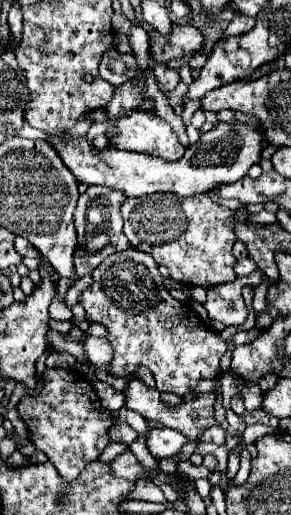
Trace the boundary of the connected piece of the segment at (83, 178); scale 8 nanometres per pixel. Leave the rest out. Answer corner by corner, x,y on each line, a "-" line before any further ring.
221,123
215,129
203,133
197,143
189,145
185,155
177,161
161,161
157,157
119,149
95,151
87,139
61,141
59,137
53,137
51,145
57,149
63,163
81,183
103,185
125,193
125,197
149,195
155,191
169,191
181,197
193,197
199,193
207,193
207,189
215,189
217,185
241,179
249,171
249,167
257,163
263,147
263,135
241,123
237,123
235,129

